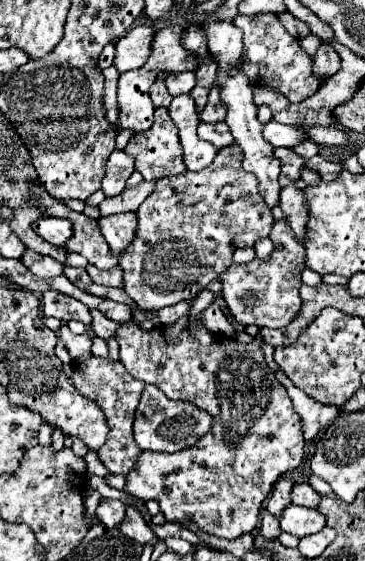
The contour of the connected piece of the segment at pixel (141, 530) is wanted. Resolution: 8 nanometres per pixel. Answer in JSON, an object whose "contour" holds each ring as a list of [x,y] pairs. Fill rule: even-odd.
{"contour":[[[135,507],[127,509],[127,521],[123,521],[123,525],[119,525],[119,533],[123,533],[125,537],[139,541],[141,545],[155,545],[157,537],[155,533],[149,529],[149,525],[145,523],[145,519],[141,517],[141,513]]]}

